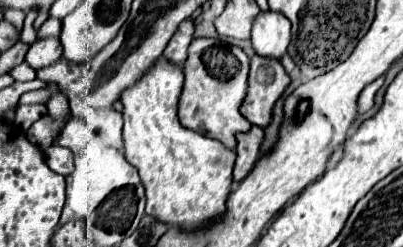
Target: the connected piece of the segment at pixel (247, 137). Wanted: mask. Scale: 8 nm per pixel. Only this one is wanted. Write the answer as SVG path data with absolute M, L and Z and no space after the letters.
M251 126L249 132L239 132L237 134L237 162L235 162L235 172L233 180L241 182L245 174L253 168L253 162L259 156L259 146L263 142L263 128Z

